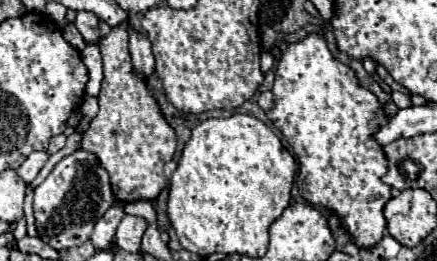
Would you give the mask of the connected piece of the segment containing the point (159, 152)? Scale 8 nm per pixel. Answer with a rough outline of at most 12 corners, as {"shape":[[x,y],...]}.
{"shape":[[125,26],[99,40],[99,112],[81,140],[117,202],[167,186],[175,130],[135,76]]}

